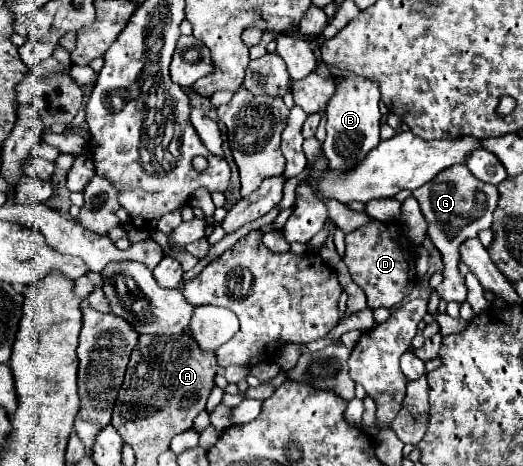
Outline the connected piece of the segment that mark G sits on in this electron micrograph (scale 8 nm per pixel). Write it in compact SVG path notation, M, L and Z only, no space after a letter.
M454 164L436 174L430 182L424 186L418 186L418 190L412 190L412 196L418 200L420 210L428 222L428 238L438 248L442 262L444 262L444 280L436 288L438 296L446 302L466 302L468 288L464 284L464 276L458 272L458 258L460 258L460 246L468 238L478 236L480 230L486 230L492 226L492 212L498 204L498 190L470 174L464 164Z

